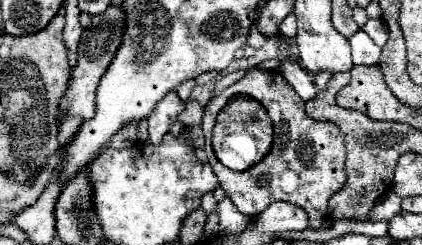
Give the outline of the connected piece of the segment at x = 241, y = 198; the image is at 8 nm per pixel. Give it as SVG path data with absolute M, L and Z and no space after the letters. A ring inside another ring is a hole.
M253 66L239 82L225 88L205 106L203 132L205 132L205 152L209 156L209 164L213 166L219 178L219 186L227 192L227 196L233 200L239 212L243 212L245 216L257 216L271 202L287 200L307 210L307 214L311 216L311 228L323 226L331 194L345 184L345 136L341 128L335 126L333 122L321 122L309 118L305 114L305 102L283 76L279 76L275 70ZM239 92L257 100L273 120L273 146L269 154L259 164L247 168L245 172L235 172L223 166L215 158L211 146L211 130L215 126L219 110Z

